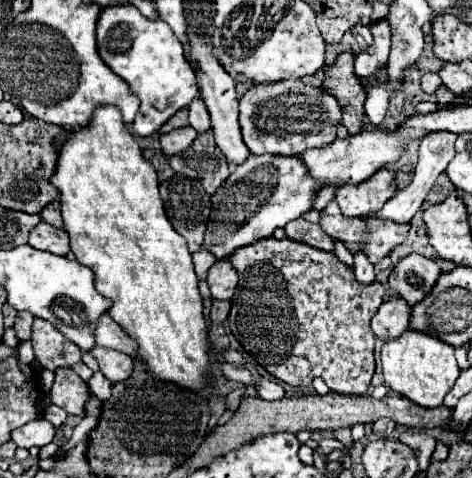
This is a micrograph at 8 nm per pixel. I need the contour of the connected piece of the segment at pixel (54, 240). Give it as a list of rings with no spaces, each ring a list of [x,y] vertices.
[[[40,222],[32,232],[30,232],[30,246],[38,250],[46,250],[58,256],[66,256],[70,252],[68,246],[68,234],[66,230],[54,228],[46,222]]]

